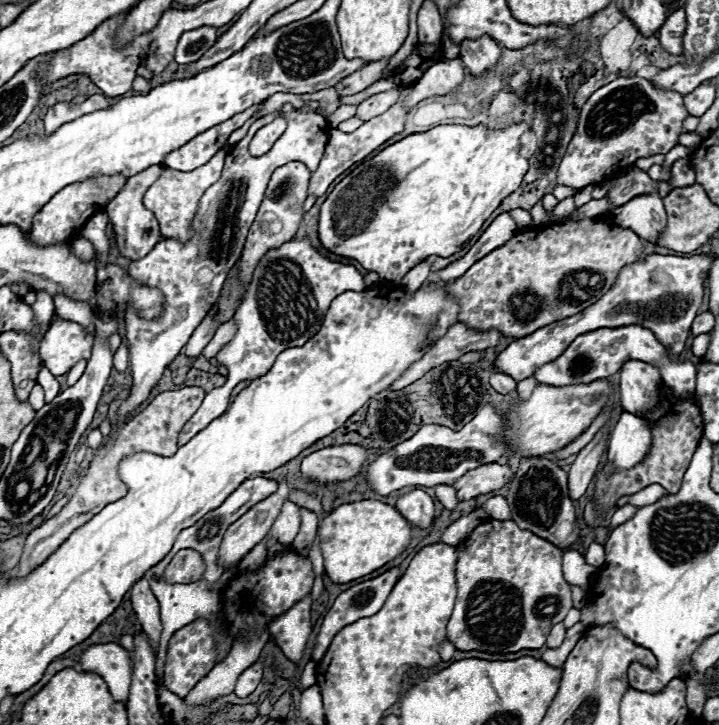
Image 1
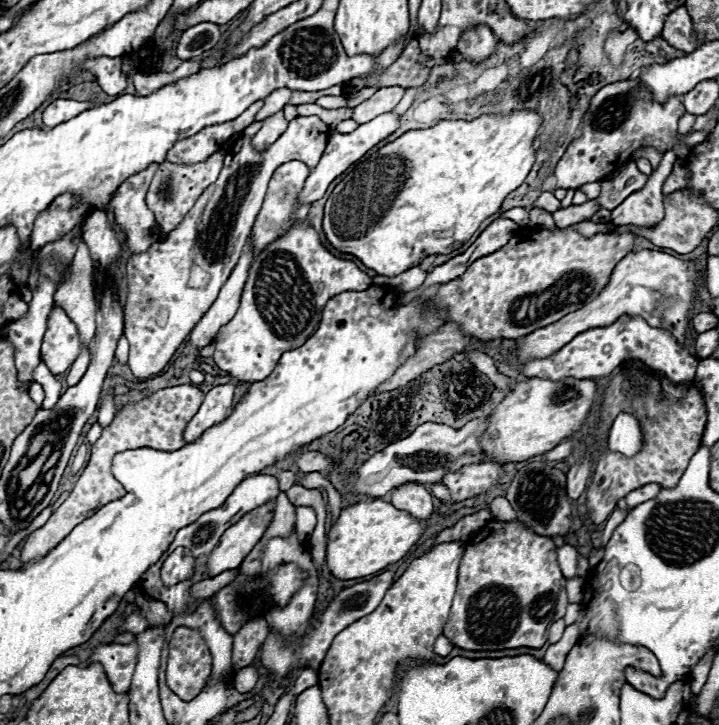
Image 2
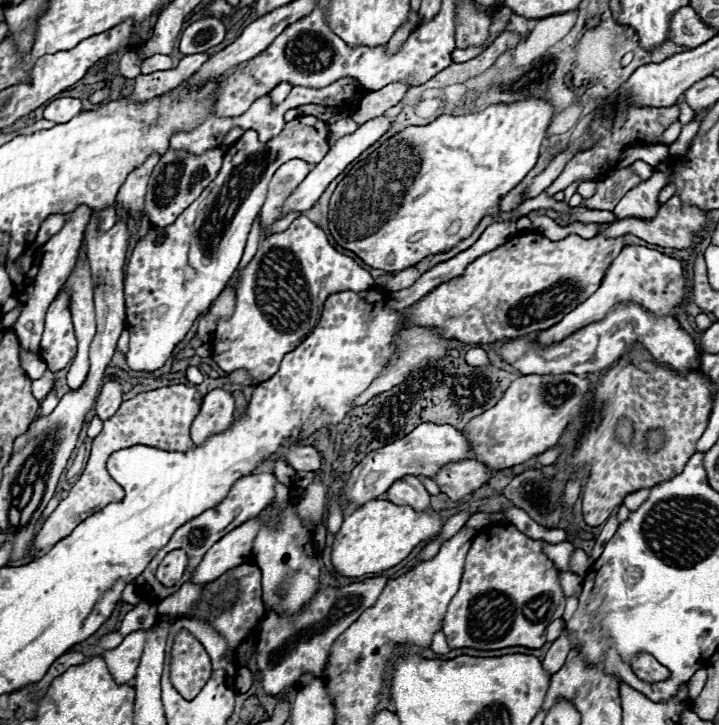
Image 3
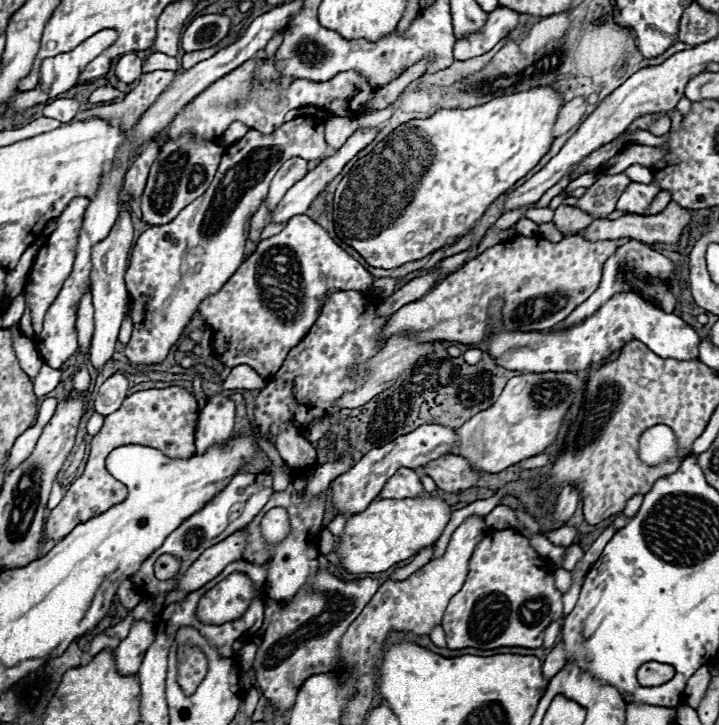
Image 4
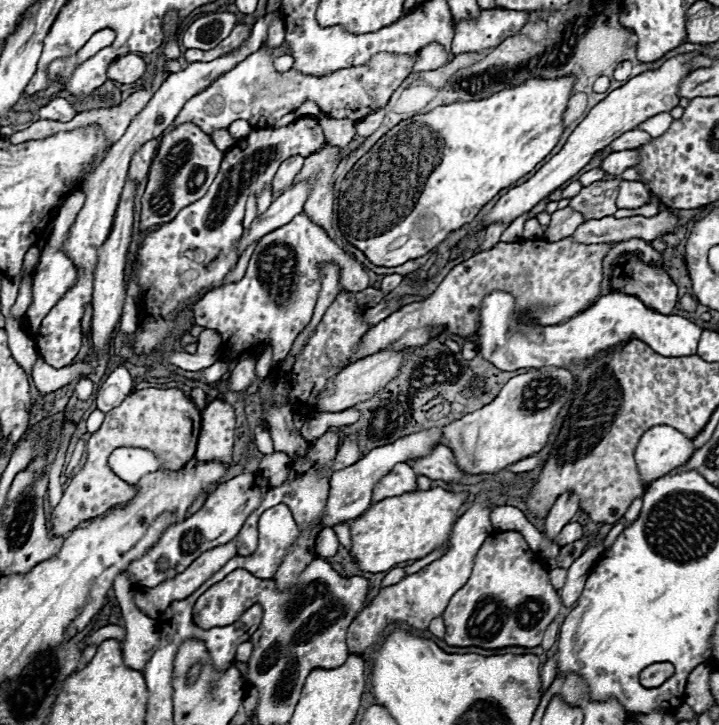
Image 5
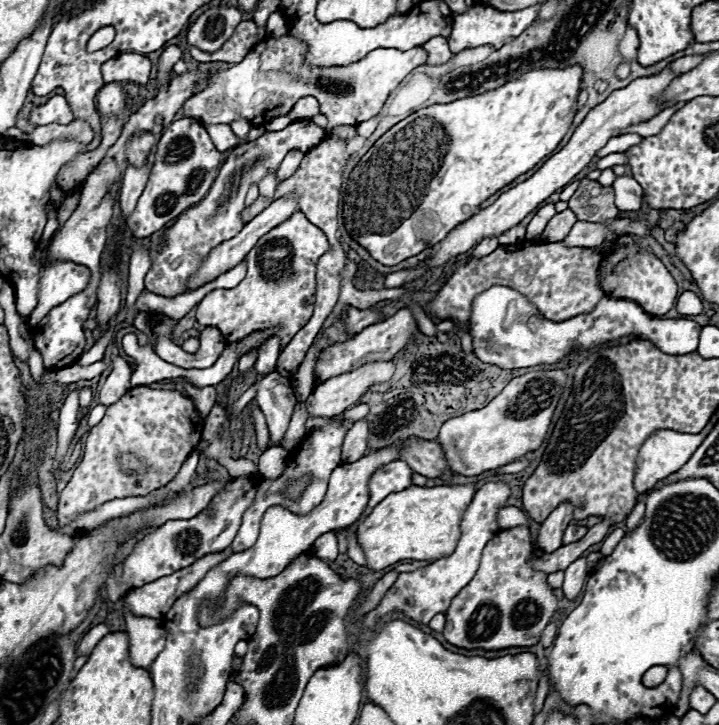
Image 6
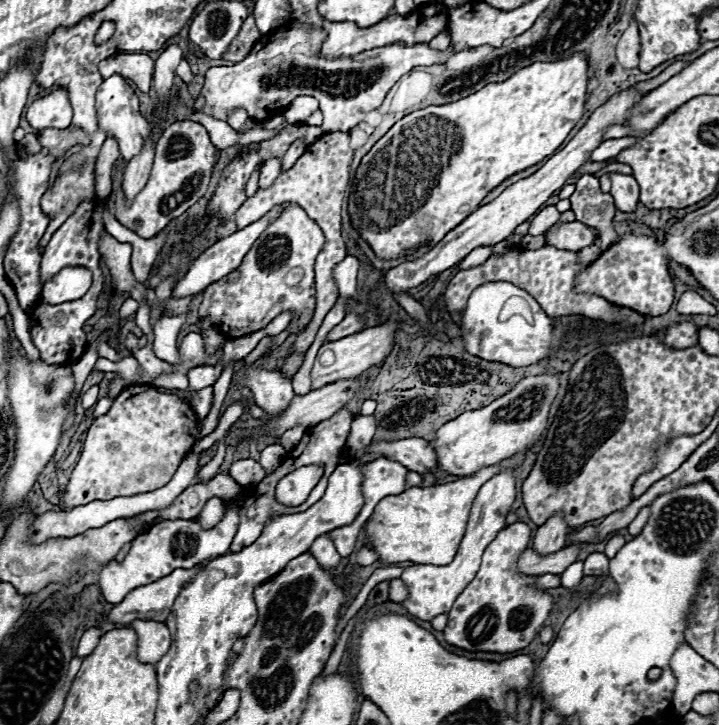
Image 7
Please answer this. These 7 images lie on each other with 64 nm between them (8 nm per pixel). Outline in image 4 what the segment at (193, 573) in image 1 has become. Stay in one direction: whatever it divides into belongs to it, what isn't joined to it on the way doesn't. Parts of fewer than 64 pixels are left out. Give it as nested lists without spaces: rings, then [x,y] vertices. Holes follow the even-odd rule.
[[[164,554],[164,556],[160,556],[160,558],[156,560],[156,578],[158,578],[158,580],[176,578],[178,570],[180,570],[180,558],[176,558],[176,556]]]

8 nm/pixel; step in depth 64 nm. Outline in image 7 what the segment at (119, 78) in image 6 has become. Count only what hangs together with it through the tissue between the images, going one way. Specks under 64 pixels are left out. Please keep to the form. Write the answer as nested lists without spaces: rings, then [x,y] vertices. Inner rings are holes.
[[[118,54],[118,56],[102,60],[98,66],[100,66],[102,78],[120,74],[126,80],[134,80],[134,84],[142,92],[149,92],[150,90],[154,60],[146,54]]]

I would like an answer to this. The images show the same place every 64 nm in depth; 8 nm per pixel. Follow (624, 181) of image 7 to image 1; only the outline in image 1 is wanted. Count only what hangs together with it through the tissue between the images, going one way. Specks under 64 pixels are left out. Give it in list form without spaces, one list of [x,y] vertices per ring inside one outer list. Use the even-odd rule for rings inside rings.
[[[676,144],[676,148],[672,148],[672,152],[666,154],[666,162],[664,162],[664,168],[670,168],[674,160],[680,160],[680,158],[690,158],[690,154],[694,152],[694,148],[688,148],[688,146],[682,146],[682,144]],[[658,194],[636,196],[624,206],[614,208],[610,214],[616,224],[632,228],[642,240],[648,240],[650,244],[658,244],[658,238],[666,228],[666,212]]]

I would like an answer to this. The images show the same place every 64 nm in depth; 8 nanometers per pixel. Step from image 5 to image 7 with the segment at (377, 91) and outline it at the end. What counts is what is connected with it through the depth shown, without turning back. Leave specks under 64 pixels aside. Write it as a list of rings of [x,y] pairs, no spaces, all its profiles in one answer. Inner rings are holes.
[[[298,22],[264,34],[242,62],[210,68],[206,72],[206,82],[200,92],[204,106],[192,110],[204,112],[216,120],[228,120],[236,108],[244,108],[252,120],[266,122],[288,110],[294,98],[314,96],[320,100],[320,110],[324,114],[324,132],[348,132],[358,126],[368,112],[380,108],[388,90],[412,68],[444,64],[454,54],[452,46],[446,52],[438,52],[428,48],[426,42],[418,42],[414,46],[380,46],[354,58],[324,60],[318,56],[324,36],[324,30],[304,28]]]

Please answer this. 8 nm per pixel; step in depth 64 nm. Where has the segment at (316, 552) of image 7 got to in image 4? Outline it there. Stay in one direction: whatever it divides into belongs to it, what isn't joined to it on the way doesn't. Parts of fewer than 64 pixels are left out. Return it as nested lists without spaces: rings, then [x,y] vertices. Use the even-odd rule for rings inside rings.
[[[326,528],[320,534],[320,546],[318,546],[318,550],[320,550],[322,556],[326,556],[326,554],[330,554],[334,550],[334,536]]]

